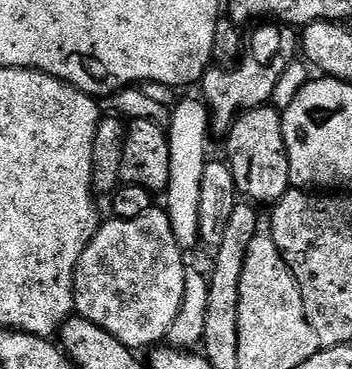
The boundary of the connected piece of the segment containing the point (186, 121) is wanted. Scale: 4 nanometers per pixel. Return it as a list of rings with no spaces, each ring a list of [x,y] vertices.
[[[179,98],[172,108],[168,121],[170,148],[172,149],[172,173],[164,192],[164,210],[168,221],[172,221],[172,233],[183,249],[199,246],[200,229],[200,189],[204,185],[204,169],[212,161],[210,155],[210,110],[201,98]]]

